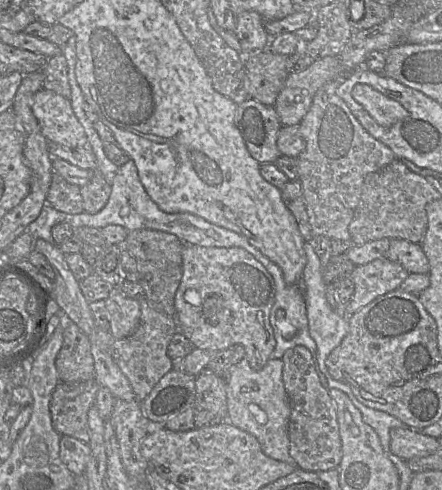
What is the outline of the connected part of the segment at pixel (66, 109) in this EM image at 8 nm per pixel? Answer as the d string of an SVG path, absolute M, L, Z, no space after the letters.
M42 88L34 95L32 112L47 141L69 148L88 145L85 130L77 119L69 99Z

